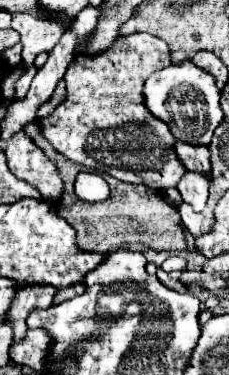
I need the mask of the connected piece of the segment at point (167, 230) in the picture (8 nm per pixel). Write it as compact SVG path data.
M38 121L26 125L24 131L46 153L46 157L56 163L56 167L60 171L60 177L64 181L64 197L60 199L60 203L56 207L58 207L58 213L76 229L76 233L78 233L78 247L82 251L110 253L112 249L116 249L114 241L118 241L118 247L122 247L122 243L120 243L122 235L114 237L108 229L128 229L128 233L134 237L132 241L144 243L144 245L148 245L154 251L184 251L186 249L186 241L184 241L184 233L182 233L182 227L180 227L182 221L180 221L178 209L168 205L160 191L148 189L146 185L128 185L124 181L116 181L114 177L104 177L108 181L108 185L110 185L110 197L106 201L100 201L100 203L80 201L76 197L76 193L74 193L74 177L80 171L86 171L86 169L82 165L78 165L78 163L72 163L70 159L66 159L58 151L54 151L54 147L40 135L40 123Z

